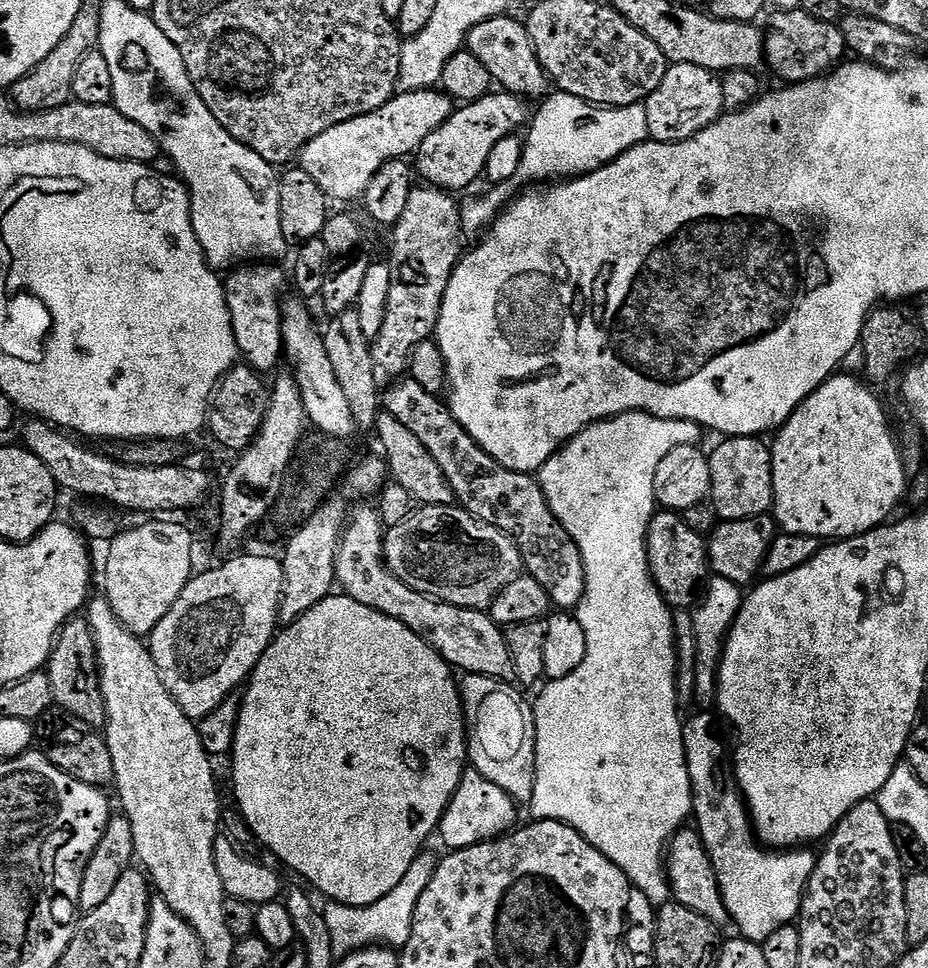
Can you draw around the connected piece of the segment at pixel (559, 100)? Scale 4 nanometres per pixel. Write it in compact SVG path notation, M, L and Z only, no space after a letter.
M556 90L537 108L540 109L537 112L535 109L527 125L528 136L523 137L524 153L521 165L512 180L495 185L491 189L493 192L488 192L461 207L462 226L469 237L479 237L491 228L497 216L504 212L509 201L521 190L537 182L587 176L589 172L597 172L602 165L618 159L622 153L649 139L643 104L631 104L625 108L602 108L582 98L574 98L574 94Z

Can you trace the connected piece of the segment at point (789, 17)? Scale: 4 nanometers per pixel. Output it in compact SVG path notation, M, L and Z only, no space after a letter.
M801 8L789 12L777 11L772 25L764 32L764 59L788 84L801 84L827 76L845 59L846 49L839 23L810 18Z

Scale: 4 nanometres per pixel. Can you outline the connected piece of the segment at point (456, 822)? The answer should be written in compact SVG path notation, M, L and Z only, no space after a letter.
M474 770L465 771L458 782L458 790L454 790L454 798L446 806L440 819L438 836L444 839L445 849L469 848L475 844L485 844L487 840L497 839L515 829L518 805L499 786L494 786L490 778L482 778Z

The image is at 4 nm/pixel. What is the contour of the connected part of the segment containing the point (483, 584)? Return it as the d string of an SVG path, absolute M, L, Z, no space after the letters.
M452 504L417 507L412 516L406 518L406 522L388 528L384 533L384 561L398 579L406 582L406 586L433 596L443 604L477 610L491 609L494 598L498 598L502 589L521 575L524 567L518 546L514 546L508 535L486 522L475 520L465 508Z

